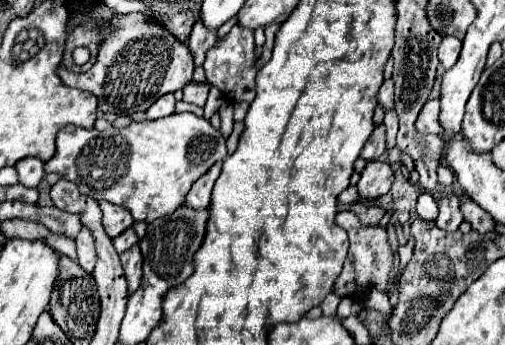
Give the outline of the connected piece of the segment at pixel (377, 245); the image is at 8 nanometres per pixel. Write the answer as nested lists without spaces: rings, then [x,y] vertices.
[[[353,210],[339,212],[335,216],[335,224],[339,224],[349,234],[349,254],[347,254],[343,272],[339,274],[339,278],[333,286],[333,294],[337,294],[339,298],[349,296],[353,300],[359,300],[359,296],[363,296],[369,288],[377,288],[377,290],[385,292],[385,288],[391,280],[389,278],[391,270],[395,266],[395,252],[387,242],[387,230],[381,226],[363,226]]]

